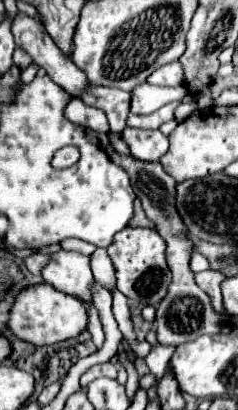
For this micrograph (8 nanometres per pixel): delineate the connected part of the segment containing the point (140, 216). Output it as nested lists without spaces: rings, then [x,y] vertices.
[[[134,201],[134,217],[130,219],[130,227],[154,227],[154,223],[144,215],[140,201]]]

